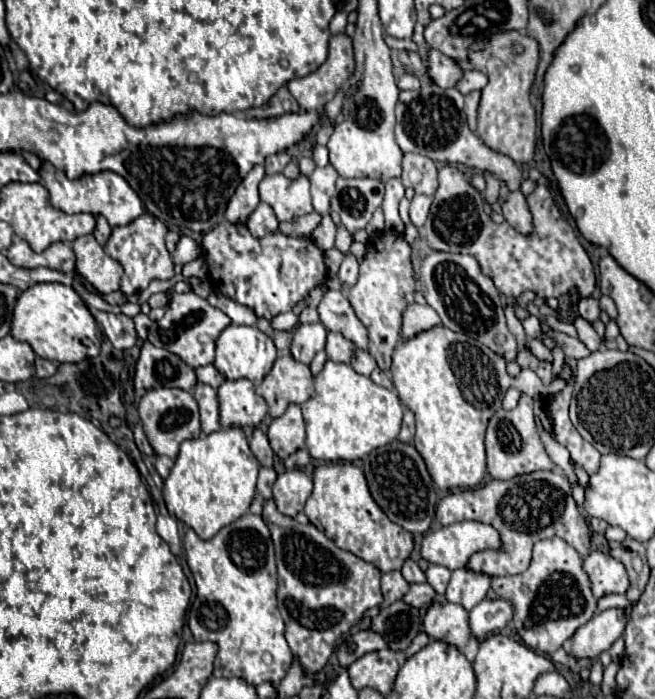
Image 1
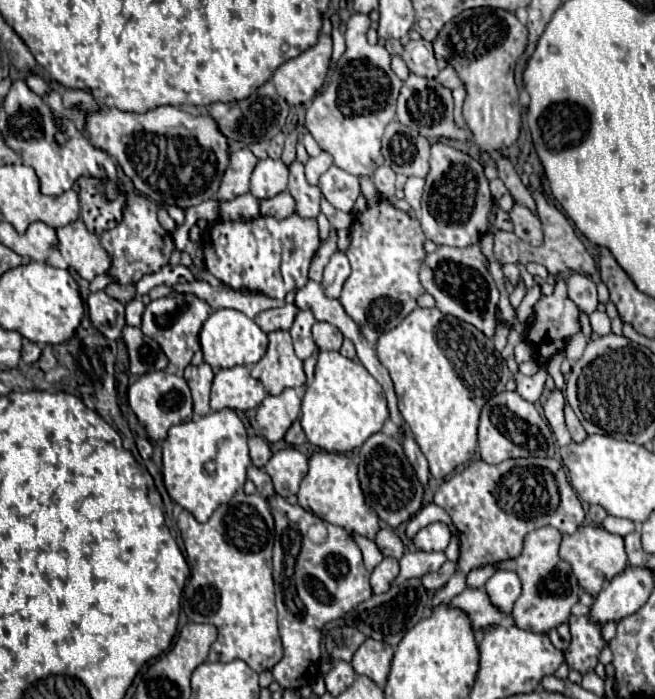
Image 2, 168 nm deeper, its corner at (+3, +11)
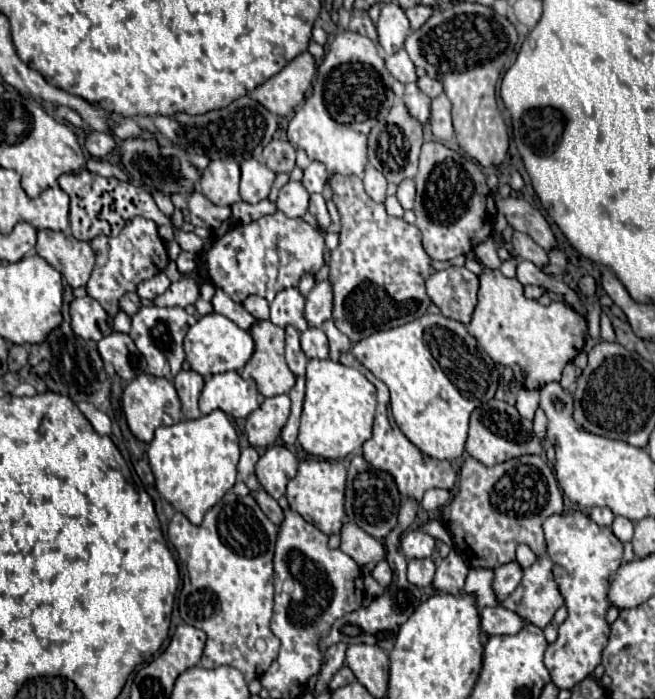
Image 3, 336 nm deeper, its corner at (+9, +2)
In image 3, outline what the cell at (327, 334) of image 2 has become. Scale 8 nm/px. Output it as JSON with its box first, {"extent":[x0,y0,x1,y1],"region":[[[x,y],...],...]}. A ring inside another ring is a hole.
{"extent":[301,327,329,359],"region":[[[315,327],[301,333],[301,349],[307,355],[307,359],[327,359],[329,357],[327,337],[321,329],[315,329]]]}

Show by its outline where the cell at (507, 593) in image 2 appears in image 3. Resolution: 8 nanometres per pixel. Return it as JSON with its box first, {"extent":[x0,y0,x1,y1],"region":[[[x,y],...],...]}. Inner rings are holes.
{"extent":[493,561,523,599],"region":[[[511,561],[509,565],[501,565],[495,569],[495,581],[493,581],[493,587],[495,587],[495,593],[499,599],[505,599],[509,593],[515,591],[515,587],[519,585],[523,577],[523,569],[517,561]]]}

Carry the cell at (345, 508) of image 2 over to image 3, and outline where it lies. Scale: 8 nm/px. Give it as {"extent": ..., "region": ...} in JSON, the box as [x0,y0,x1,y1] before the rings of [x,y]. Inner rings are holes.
{"extent":[287,459,347,535],"region":[[[307,459],[299,463],[297,475],[287,485],[287,501],[289,507],[299,513],[305,521],[313,523],[325,535],[337,535],[341,531],[341,517],[345,517],[343,509],[343,495],[345,495],[345,477],[347,469],[339,461],[321,461],[321,459]]]}

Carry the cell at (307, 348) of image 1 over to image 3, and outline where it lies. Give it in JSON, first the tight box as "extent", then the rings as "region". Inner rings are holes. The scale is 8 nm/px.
{"extent":[285,327,307,377],"region":[[[285,327],[287,333],[287,345],[285,345],[285,361],[295,377],[305,375],[305,365],[307,357],[299,347],[299,331],[295,327]]]}

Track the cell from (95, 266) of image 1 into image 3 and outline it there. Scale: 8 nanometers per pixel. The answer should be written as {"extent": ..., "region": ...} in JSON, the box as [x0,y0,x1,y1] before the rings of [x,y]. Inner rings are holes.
{"extent":[35,229,95,289],"region":[[[41,229],[37,233],[35,249],[63,275],[73,289],[89,281],[95,265],[95,253],[87,241],[77,241],[73,235],[63,231]]]}

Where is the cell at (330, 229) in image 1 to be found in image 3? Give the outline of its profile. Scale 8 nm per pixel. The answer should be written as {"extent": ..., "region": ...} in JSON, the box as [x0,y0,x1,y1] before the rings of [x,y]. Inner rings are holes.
{"extent":[275,181,309,217],"region":[[[289,181],[279,189],[279,197],[275,205],[287,217],[303,217],[309,205],[309,193],[299,181]]]}

